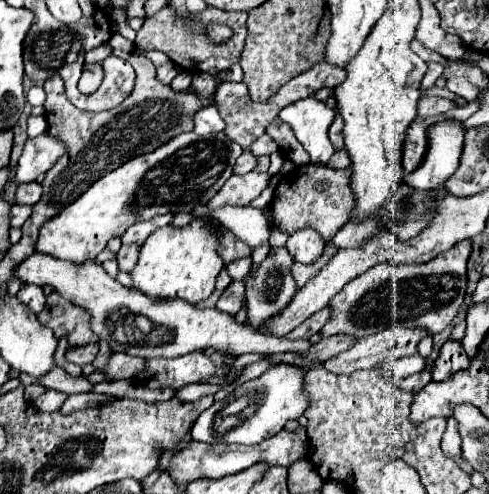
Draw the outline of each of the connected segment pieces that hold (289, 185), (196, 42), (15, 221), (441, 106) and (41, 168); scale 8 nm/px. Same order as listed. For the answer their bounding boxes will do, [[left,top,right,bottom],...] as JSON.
[[269,163,353,241],[135,7,247,75],[9,205,31,227],[417,95,455,117],[15,133,65,185]]

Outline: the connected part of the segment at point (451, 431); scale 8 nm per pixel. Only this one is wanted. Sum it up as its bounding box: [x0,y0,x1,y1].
[441,417,473,473]

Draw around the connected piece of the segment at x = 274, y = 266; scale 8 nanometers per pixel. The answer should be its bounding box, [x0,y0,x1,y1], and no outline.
[245,247,297,329]

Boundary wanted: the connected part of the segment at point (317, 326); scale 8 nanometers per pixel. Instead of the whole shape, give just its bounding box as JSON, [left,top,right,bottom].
[287,305,329,339]

